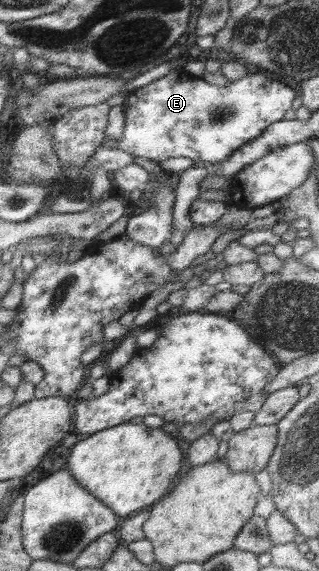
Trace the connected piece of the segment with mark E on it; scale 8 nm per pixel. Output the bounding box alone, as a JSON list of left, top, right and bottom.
[117,69,298,164]

